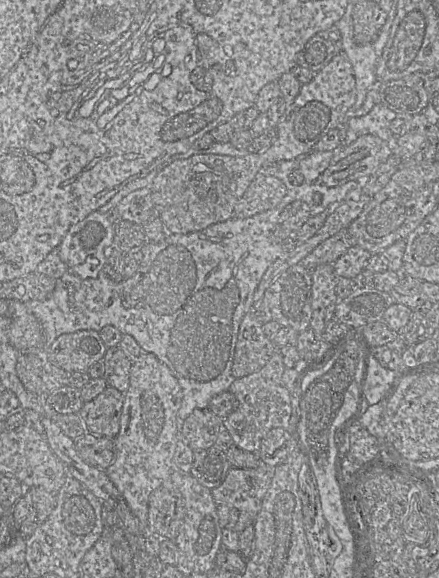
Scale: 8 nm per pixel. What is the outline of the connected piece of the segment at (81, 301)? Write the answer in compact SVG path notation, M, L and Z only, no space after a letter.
M299 159L295 160L284 160L280 161L278 171L276 172L276 177L279 178L286 186L286 195L283 197L281 202L273 209L267 210L265 212L256 214L248 218L238 218L233 216L232 218L212 224L207 228L195 231L187 234L168 234L163 240L157 243L146 242L142 246L143 258L139 265L137 272L134 276L123 279L120 282L115 282L106 276L102 270L98 277L96 278L80 278L77 275L67 272L59 279L56 279L56 285L52 294L45 300L31 300L24 302L26 307L31 311L31 313L40 322L43 333L44 333L44 350L47 351L55 339L66 333L73 333L79 330L95 330L100 331L103 327L107 325L114 326L122 334L129 334L135 338L140 347L145 352L153 353L162 363L164 363L176 377L181 390L182 390L182 400L181 406L176 415L177 428L180 432L184 421L192 413L194 409L204 409L208 408L210 400L217 394L228 391L232 382L236 379L231 373L232 362L234 357L235 345L238 337L238 330L243 317L253 310L253 296L254 292L268 269L268 267L277 260L283 253L284 249L281 244L276 243L273 240L273 231L276 225L279 223L279 217L283 210L292 202L296 200L301 200L306 202L310 207L311 216L315 216L327 208L333 208L346 200L347 194L355 190L358 187L362 189L362 183L364 180L353 180L344 183L343 185L337 187L327 187L321 182L308 183L304 182L301 185L294 185L290 179L289 175L296 169L299 168Z

